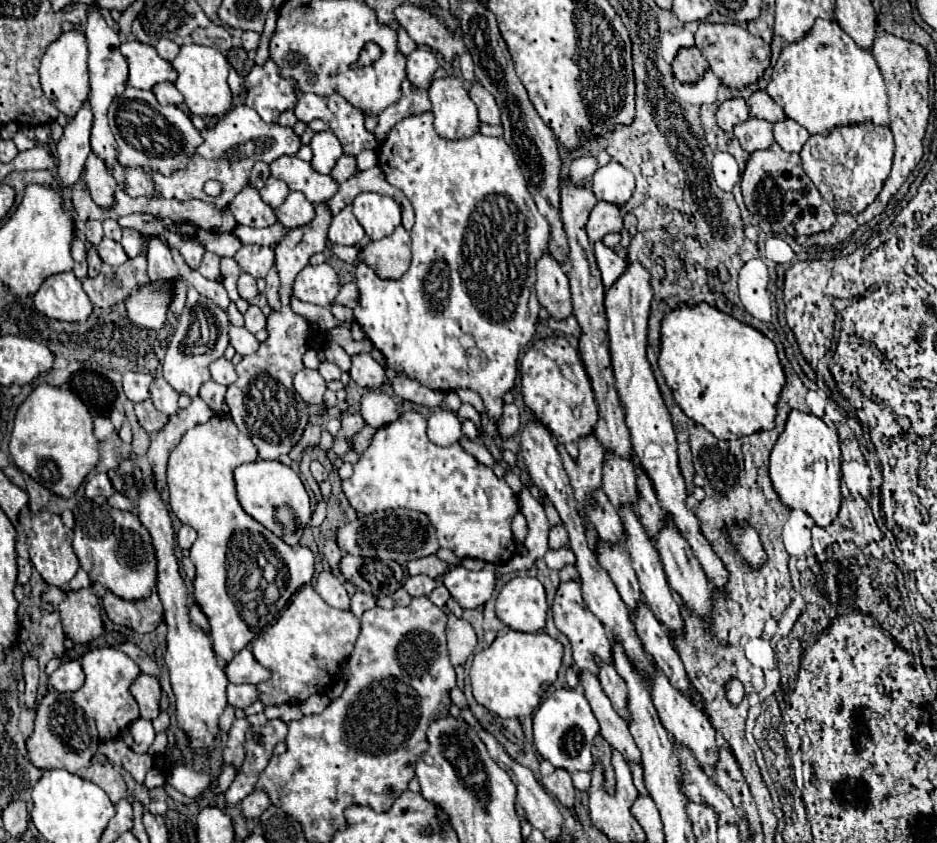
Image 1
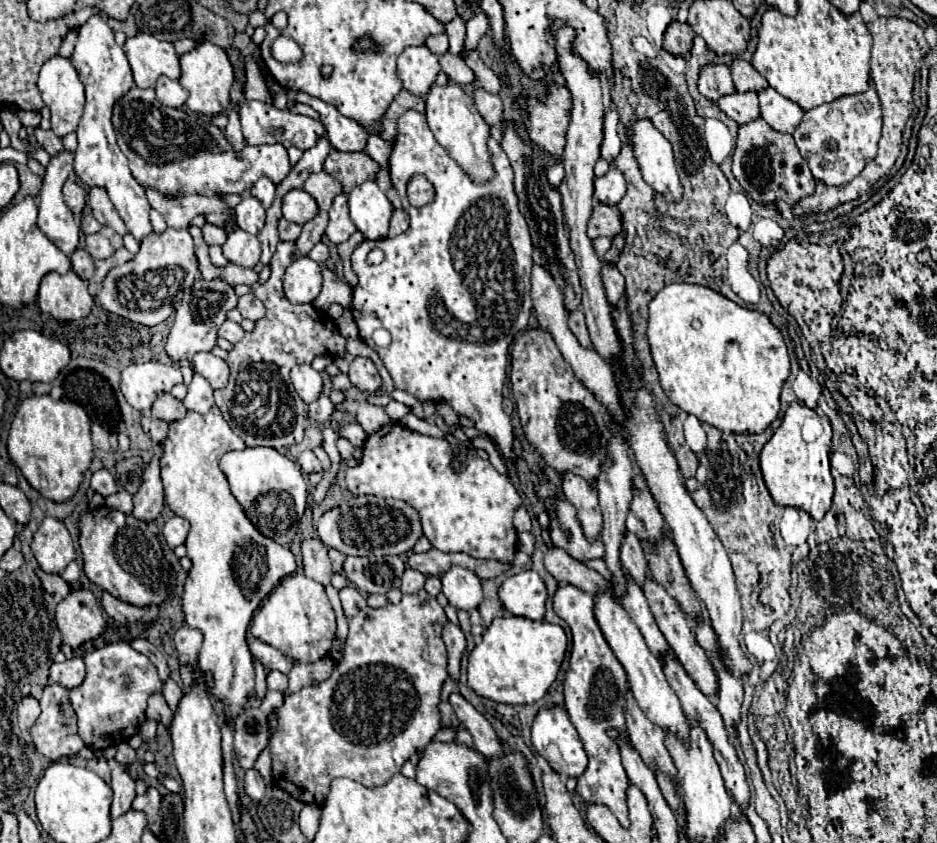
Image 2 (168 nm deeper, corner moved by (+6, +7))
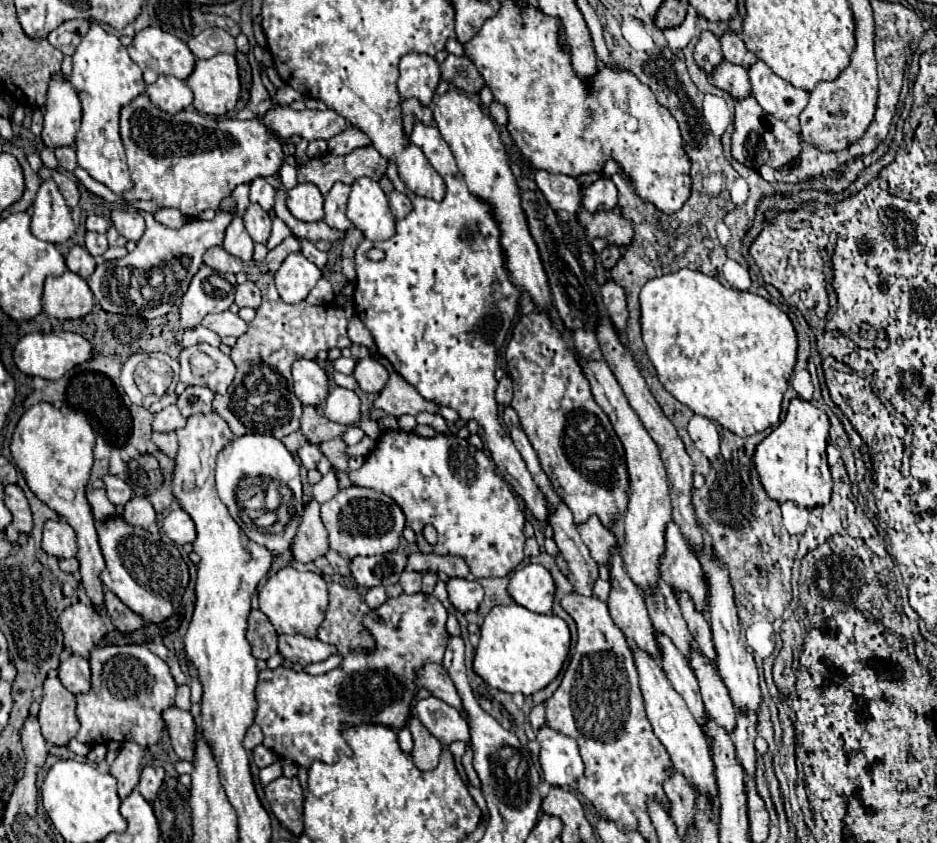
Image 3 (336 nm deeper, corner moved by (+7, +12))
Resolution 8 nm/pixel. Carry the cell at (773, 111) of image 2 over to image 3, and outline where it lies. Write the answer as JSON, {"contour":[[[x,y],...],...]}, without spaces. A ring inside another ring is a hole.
{"contour":[[[754,63],[748,73],[752,83],[752,97],[766,113],[788,121],[790,117],[798,117],[806,107],[810,93],[784,83],[784,79],[774,75],[766,63]]]}

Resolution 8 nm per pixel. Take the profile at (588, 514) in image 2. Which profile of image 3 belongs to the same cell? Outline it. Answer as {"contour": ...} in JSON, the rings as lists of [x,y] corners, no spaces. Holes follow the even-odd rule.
{"contour":[[[592,515],[586,523],[578,523],[578,533],[586,547],[590,549],[590,555],[594,557],[596,563],[606,563],[610,557],[612,547],[618,543],[616,537],[610,535],[610,531],[600,523],[596,515]]]}

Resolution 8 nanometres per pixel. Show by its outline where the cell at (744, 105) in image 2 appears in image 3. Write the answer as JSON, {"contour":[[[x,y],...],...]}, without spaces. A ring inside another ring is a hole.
{"contour":[[[722,61],[716,67],[716,71],[712,71],[712,83],[718,89],[730,93],[730,97],[734,101],[746,99],[752,93],[752,87],[748,83],[748,71],[740,65],[732,65],[728,61]]]}

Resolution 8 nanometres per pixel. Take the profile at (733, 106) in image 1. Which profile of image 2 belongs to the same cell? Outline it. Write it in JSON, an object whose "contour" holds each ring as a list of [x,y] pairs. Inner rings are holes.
{"contour":[[[727,64],[701,66],[697,86],[699,86],[699,92],[713,102],[717,102],[725,94],[733,94],[733,90],[735,90]]]}

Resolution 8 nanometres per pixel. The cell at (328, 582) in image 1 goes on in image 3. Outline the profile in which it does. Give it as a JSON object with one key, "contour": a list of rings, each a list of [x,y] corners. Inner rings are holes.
{"contour":[[[312,501],[302,515],[302,523],[294,537],[292,555],[300,563],[312,563],[328,553],[328,533],[320,521],[320,505]]]}

